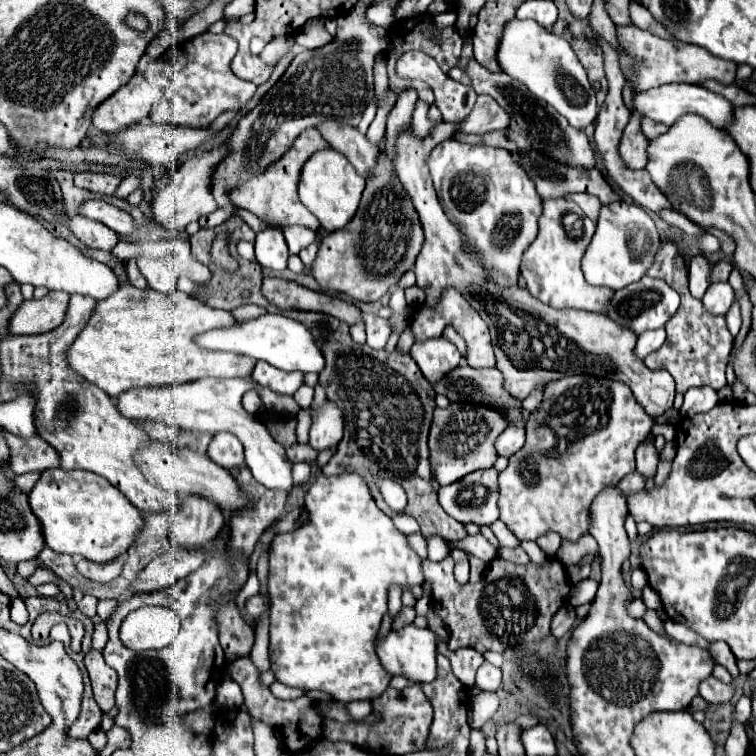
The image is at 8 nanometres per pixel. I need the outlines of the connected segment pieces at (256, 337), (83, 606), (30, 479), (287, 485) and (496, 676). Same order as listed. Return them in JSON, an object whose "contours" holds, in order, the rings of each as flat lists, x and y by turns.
{"contours":[[[266,312,258,318,238,320,226,328,214,328,214,330,202,332,194,338,194,342,208,350,224,350,224,352,250,356,254,360,264,360,280,370,320,372,324,368,322,352,318,352,318,346,314,344,314,338,306,330,306,326,278,312]],[[86,594,86,596,78,602,78,610,80,610,84,616,94,616,94,614,96,614,96,604,98,604,98,598]],[[28,472,28,474,20,474,20,476,14,476,14,488,28,494,30,488,34,488,34,480,38,480,40,472]],[[200,378,182,386,156,386,156,388,132,388,116,396,116,406,122,416,140,422,164,422,178,426,186,432,232,432,244,444,246,464,252,468,252,476,270,490,282,490,288,496,298,484,292,480,292,462,286,456,284,446,280,446,266,426,242,408,242,394,252,390,252,384,242,378]],[[484,662,476,674,476,686,482,690,496,690,500,686,500,678,502,678,500,668,492,666,490,662]]]}

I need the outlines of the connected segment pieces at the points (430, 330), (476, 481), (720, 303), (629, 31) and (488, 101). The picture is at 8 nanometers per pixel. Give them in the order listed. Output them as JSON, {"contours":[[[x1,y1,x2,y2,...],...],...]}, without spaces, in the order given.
{"contours":[[[448,288,446,294,442,294,442,304,436,304,434,308,430,306,420,306,414,310,412,318,410,318,410,328,418,340,426,340,426,338,434,338,440,336,444,326,452,324,456,328,456,332,466,340,468,346,468,356,466,362,472,368,486,368,486,366,494,366,494,350,492,350,492,342,490,342,490,332,488,332,488,324,478,316,478,312,466,302,466,298,460,292,454,292,454,288]],[[478,470,462,480,456,480,454,484,442,486,438,490,438,500,446,514,458,522,488,526,498,520,498,470]],[[728,282,710,284,710,288,706,290,706,294,702,298,704,308,710,314,718,314,718,316,724,316,728,312,728,308,732,306,732,302,734,302,734,290]],[[630,24,630,26,616,26,618,28,618,40,620,46,632,54,634,58,640,60,640,66,634,74,634,92,644,92,648,88,654,86,662,86,662,84,670,84,670,82,692,82,692,84,700,84,704,80,716,80,722,84,734,84,736,80,736,64,724,58,718,58,714,54,710,54,708,50,700,48,700,46,692,46,692,44,684,44,684,42,668,42,662,40,650,32,642,32,638,26]],[[478,96,472,112,468,114,466,120,462,120,460,130,464,134,486,134,492,130,508,128,508,124,510,124,510,116,506,114,504,108,496,104,494,98]]]}

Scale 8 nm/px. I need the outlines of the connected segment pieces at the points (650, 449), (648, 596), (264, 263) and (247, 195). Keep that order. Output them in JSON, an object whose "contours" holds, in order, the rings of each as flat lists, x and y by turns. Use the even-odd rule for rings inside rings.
{"contours":[[[646,438,646,440,642,440,642,444,636,450,636,468,646,478,650,478,656,474,656,466,658,466,658,450,656,450,654,442,650,438]],[[646,586,646,588,642,590,642,602,646,604,646,608,652,608,652,610,656,610,656,608,662,606,660,596,658,596,650,586]],[[266,228,256,234,254,240,256,260,262,268,284,270,288,260,288,244,280,228]],[[314,128,304,130,280,160,272,162,270,166,266,166,264,170,254,174,250,180,232,188,228,194,230,202,234,206,246,208,248,212,256,214,260,220,264,220,268,224,276,224,282,228,292,226,292,224,300,224,300,226,306,226,310,230,318,230,318,226,320,226,318,218,314,214,310,214,310,210,298,200,298,176,300,176,300,168,302,168,304,160,308,160,308,156,312,156,318,148,326,148,326,146,328,144,320,136,318,130,314,130]]]}

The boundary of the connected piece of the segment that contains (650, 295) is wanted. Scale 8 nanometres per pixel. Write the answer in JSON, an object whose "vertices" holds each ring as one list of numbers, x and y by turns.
{"vertices":[[644,276,642,280,614,292,612,300,606,306,606,316,612,318,616,324,632,330,636,336,640,336,646,330,662,328,676,314,678,306,680,306,680,296,670,284,666,284,660,278]]}

